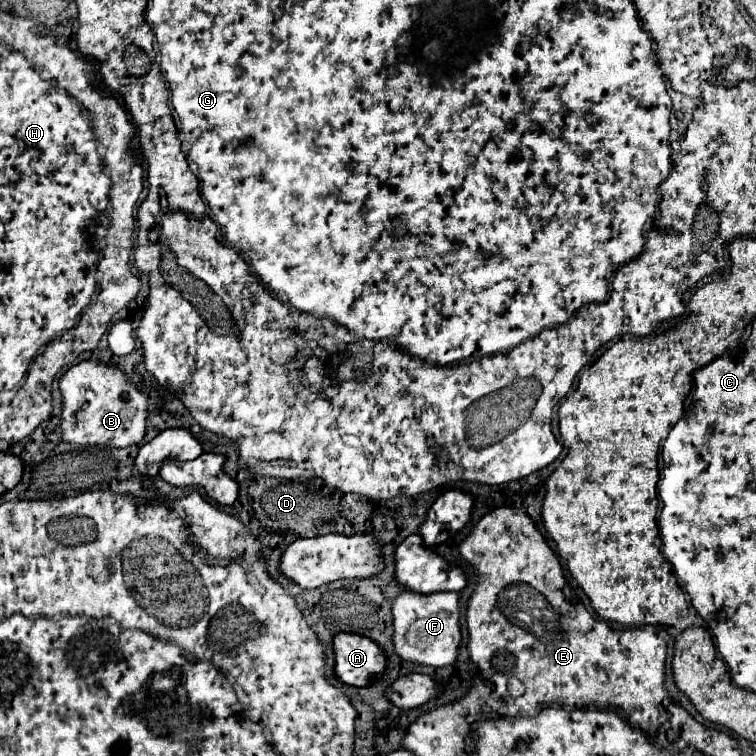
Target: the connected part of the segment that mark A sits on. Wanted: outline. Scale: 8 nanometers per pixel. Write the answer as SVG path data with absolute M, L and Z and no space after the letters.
M354 633L334 635L334 673L338 681L346 685L364 687L370 683L370 677L380 675L386 665L386 655L382 649L368 637Z

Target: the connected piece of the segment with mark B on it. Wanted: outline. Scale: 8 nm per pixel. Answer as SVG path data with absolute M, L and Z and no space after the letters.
M82 361L70 367L60 377L58 385L62 393L62 441L72 445L104 445L114 449L124 449L130 445L138 445L142 441L146 433L144 427L148 415L148 399L124 377L120 369L96 361Z

